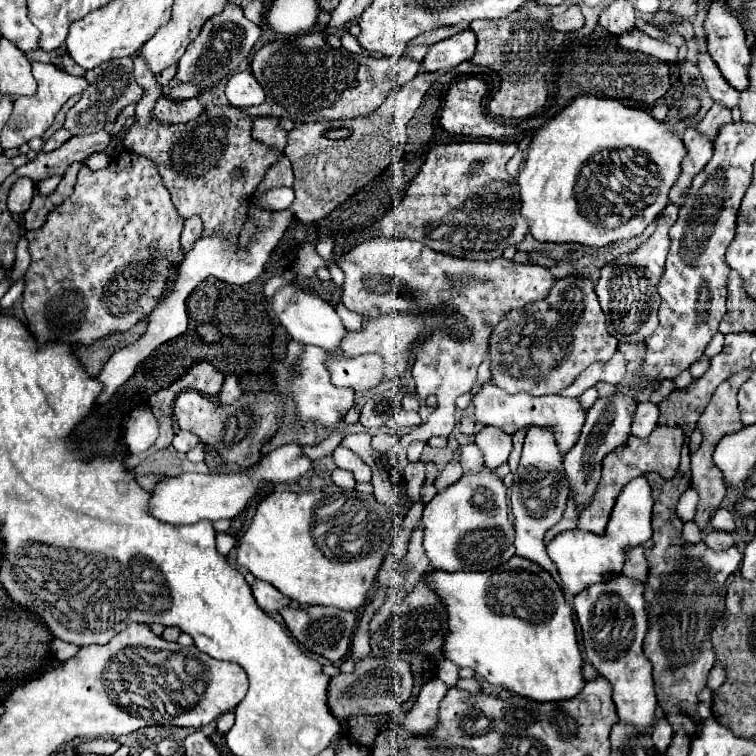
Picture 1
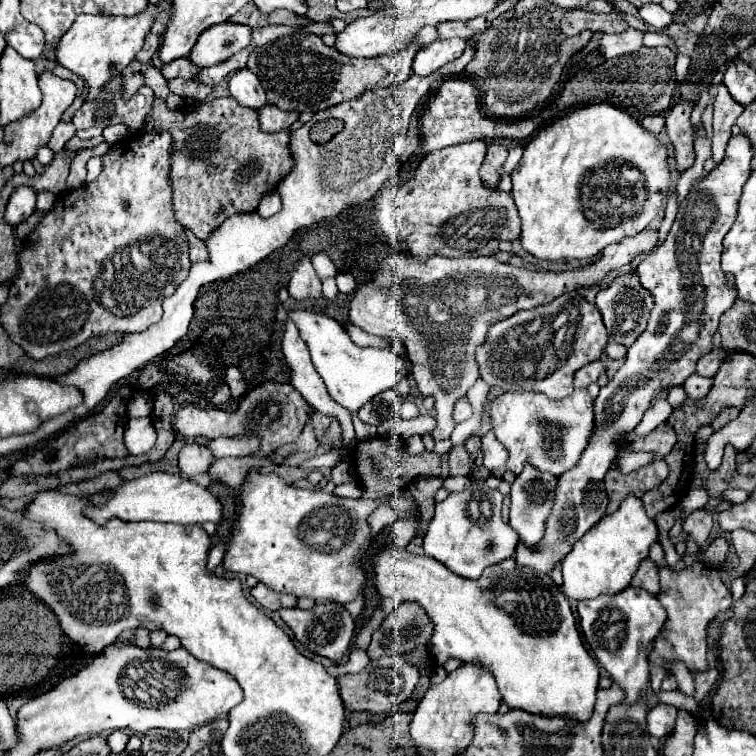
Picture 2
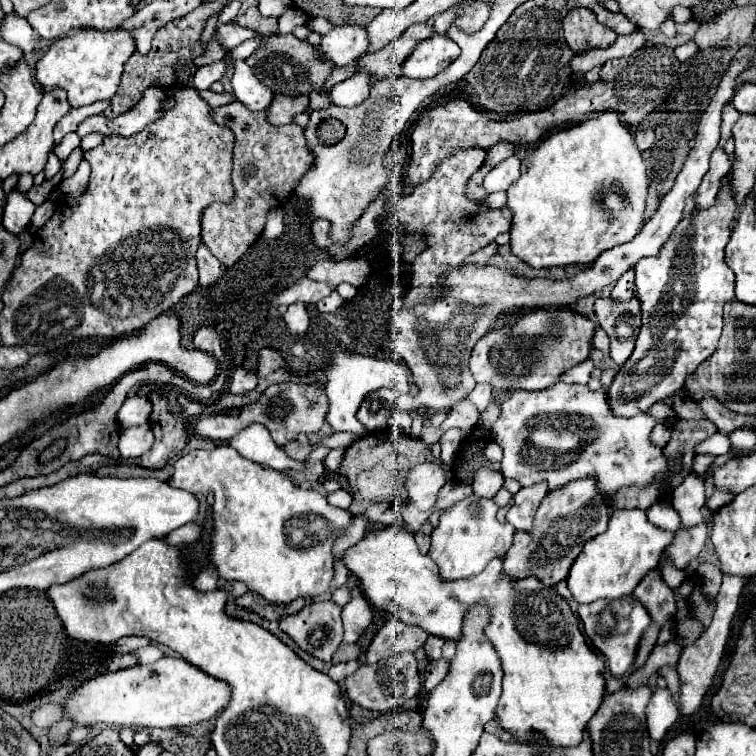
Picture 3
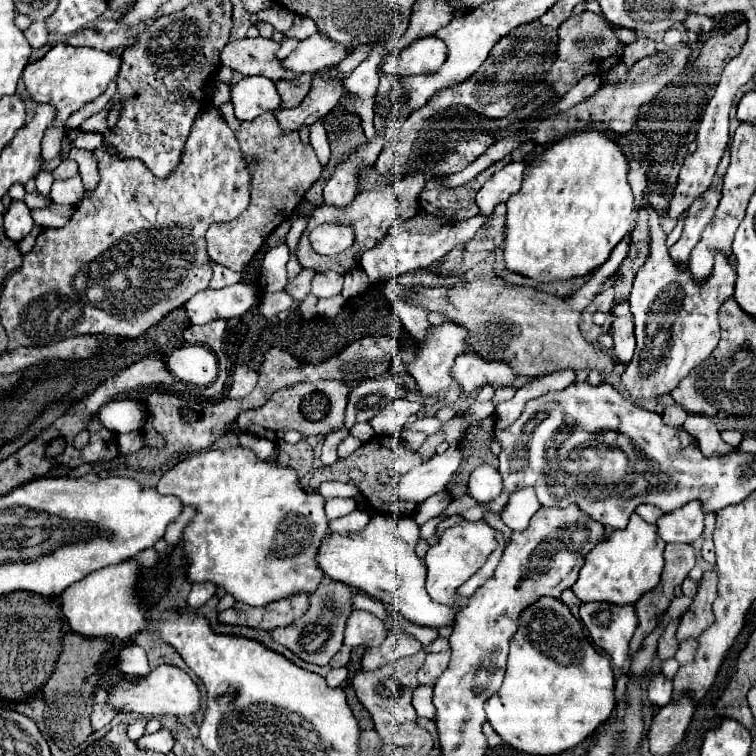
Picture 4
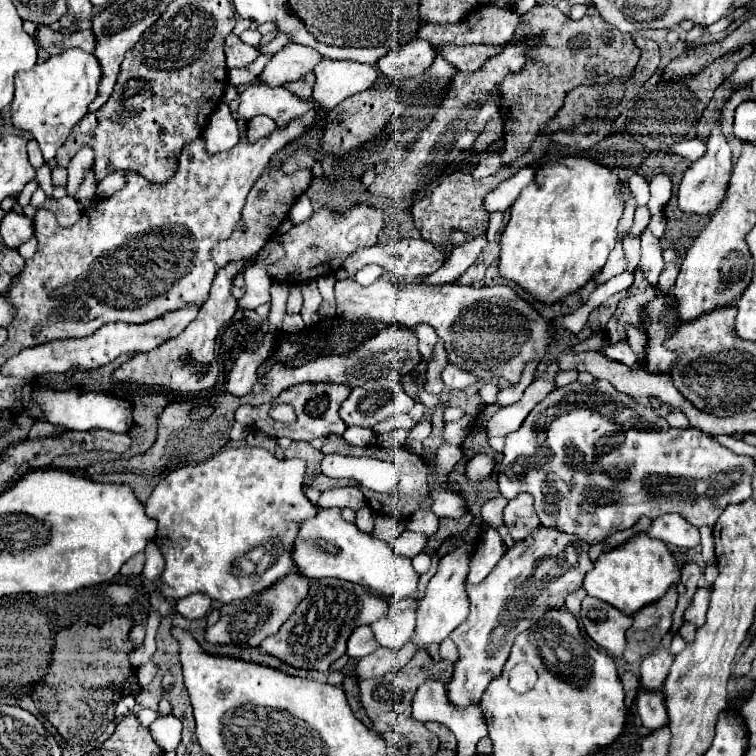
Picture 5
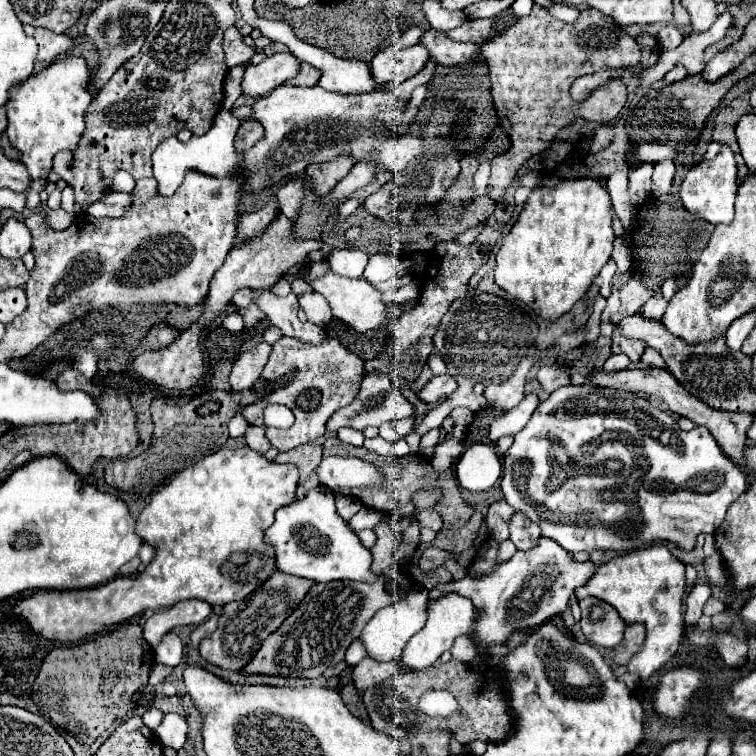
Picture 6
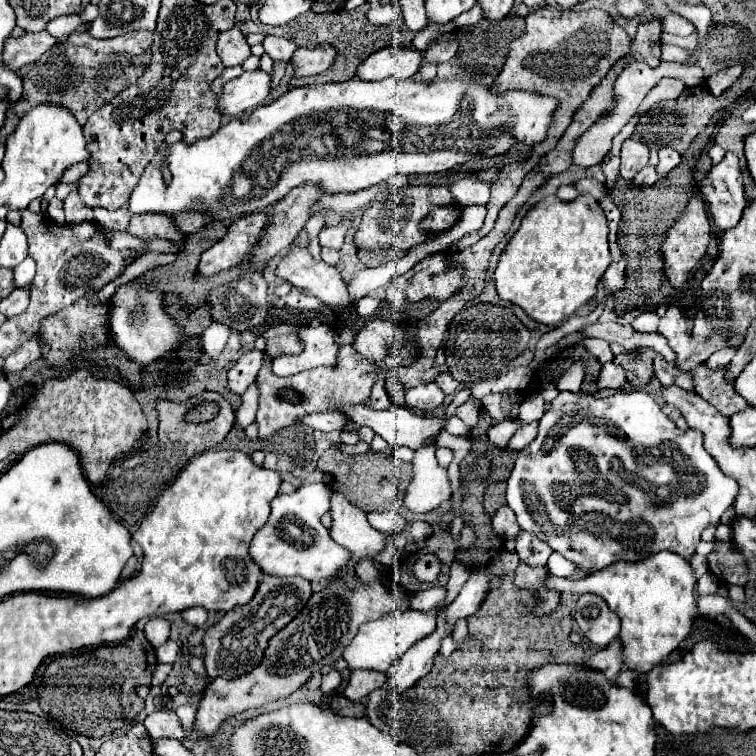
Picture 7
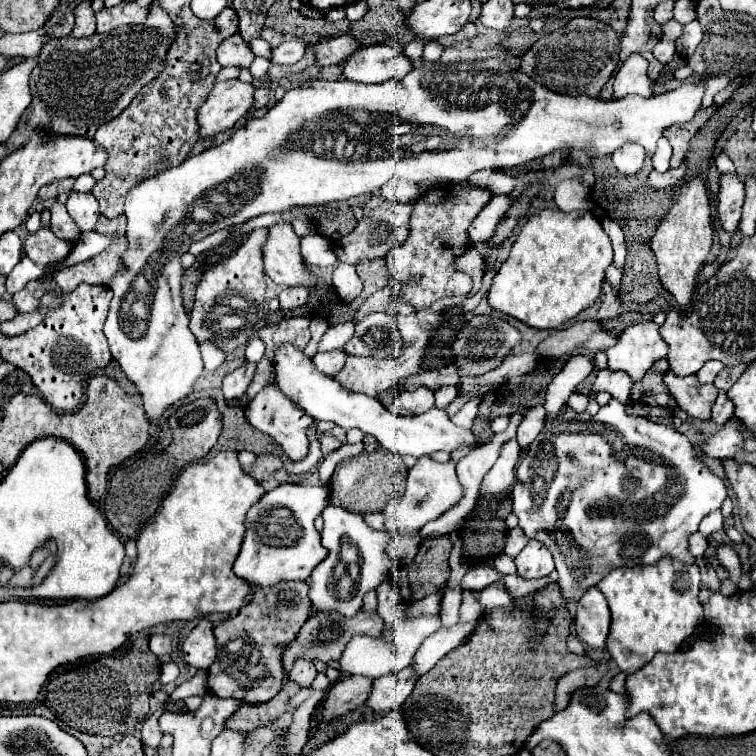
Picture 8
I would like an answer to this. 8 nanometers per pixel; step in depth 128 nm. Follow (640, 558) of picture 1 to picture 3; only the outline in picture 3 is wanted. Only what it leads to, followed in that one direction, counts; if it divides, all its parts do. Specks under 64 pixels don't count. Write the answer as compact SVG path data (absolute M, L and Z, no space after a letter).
M652 570L638 586L634 592L636 600L640 600L640 604L648 610L652 624L648 630L644 630L644 636L640 638L638 644L638 654L636 654L636 666L634 668L642 668L646 664L646 658L650 656L652 648L656 646L658 634L662 630L662 626L674 618L676 614L676 598L674 592L666 586L666 582L658 576L656 570Z

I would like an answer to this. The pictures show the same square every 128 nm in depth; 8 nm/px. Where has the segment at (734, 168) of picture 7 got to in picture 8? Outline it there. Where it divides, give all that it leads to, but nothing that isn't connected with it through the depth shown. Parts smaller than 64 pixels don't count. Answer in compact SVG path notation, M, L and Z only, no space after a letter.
M722 176L720 178L720 192L718 192L718 220L722 228L734 234L744 204L744 182L736 176Z

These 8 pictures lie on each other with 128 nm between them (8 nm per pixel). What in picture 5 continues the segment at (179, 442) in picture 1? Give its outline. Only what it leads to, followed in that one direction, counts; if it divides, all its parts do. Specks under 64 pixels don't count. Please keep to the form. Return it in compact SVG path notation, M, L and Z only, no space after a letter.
M244 446L220 451L218 456L196 466L182 466L170 472L154 488L144 506L146 514L158 522L154 542L166 560L166 570L162 572L160 582L156 582L160 596L178 600L202 592L212 600L228 604L232 600L250 598L294 572L292 544L298 532L296 524L312 518L318 510L318 506L304 496L304 470L304 460L278 460L264 448Z

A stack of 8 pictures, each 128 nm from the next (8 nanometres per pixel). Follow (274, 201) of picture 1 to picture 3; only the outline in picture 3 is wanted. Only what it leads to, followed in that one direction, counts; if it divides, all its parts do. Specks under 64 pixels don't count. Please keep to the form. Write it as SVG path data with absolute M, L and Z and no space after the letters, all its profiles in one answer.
M274 208L270 214L268 214L268 222L266 222L266 228L264 228L264 238L266 240L276 240L282 236L282 230L284 230L284 224L282 224L282 208Z

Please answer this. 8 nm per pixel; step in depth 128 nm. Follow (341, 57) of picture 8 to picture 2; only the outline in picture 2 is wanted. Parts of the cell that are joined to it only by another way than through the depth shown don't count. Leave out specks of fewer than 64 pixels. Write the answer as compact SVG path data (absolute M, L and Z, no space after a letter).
M272 104L260 108L258 114L260 114L260 128L264 132L278 132L282 128L290 128L290 124L298 120L298 112L284 112Z

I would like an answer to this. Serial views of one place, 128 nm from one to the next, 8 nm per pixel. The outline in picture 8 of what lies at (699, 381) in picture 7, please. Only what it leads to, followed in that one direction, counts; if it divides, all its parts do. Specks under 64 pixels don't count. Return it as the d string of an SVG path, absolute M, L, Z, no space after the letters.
M720 392L714 406L712 406L712 420L720 426L726 424L726 420L734 418L734 404L726 398L726 392Z

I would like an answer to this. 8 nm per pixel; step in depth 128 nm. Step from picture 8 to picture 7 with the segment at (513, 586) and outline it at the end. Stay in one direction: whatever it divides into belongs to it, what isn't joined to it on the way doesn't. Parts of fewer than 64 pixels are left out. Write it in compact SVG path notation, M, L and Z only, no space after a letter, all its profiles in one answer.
M666 550L642 562L616 562L576 582L552 576L552 580L546 580L544 586L560 594L592 592L602 596L608 608L616 612L618 618L622 620L618 638L622 642L624 664L626 668L636 670L640 674L652 670L656 664L660 664L680 646L680 642L690 634L692 620L698 614L696 596L694 596L694 586L696 586L694 570L690 562L686 562L682 556L676 556L674 552L666 552Z

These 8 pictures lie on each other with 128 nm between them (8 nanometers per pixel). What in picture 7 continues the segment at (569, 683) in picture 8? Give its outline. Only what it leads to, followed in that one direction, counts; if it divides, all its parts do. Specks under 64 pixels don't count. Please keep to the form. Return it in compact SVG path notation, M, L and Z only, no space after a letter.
M612 640L612 644L598 650L594 656L590 656L584 662L584 666L598 670L598 672L604 672L604 676L610 682L614 682L616 674L620 674L620 668L622 668L622 644L620 644L620 640Z

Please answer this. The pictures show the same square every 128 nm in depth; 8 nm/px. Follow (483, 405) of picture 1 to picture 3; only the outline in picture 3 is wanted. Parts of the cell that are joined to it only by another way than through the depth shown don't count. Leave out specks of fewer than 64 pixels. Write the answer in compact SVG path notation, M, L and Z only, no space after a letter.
M558 382L544 390L516 390L502 404L502 414L492 428L492 440L504 450L500 472L504 478L528 486L534 482L546 482L548 492L562 488L572 480L594 476L600 496L610 506L612 496L620 488L638 486L646 488L650 482L660 482L658 500L672 502L672 474L680 474L684 466L676 460L668 460L656 444L650 440L650 432L656 426L656 418L640 414L636 418L618 418L608 406L608 390L590 390L580 384Z

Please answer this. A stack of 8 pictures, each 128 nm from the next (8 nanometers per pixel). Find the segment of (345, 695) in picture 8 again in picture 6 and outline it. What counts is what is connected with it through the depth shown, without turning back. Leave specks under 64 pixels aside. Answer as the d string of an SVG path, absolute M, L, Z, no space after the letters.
M364 658L352 670L354 686L358 688L358 692L364 692L366 688L372 688L372 686L388 680L390 676L394 676L398 672L398 666L400 666L400 662L376 662L372 658Z

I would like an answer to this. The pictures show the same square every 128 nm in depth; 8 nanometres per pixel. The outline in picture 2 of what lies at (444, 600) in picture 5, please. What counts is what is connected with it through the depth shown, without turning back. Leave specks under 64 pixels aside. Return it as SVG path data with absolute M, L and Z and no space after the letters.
M474 480L472 486L460 494L448 494L444 502L436 504L436 514L424 536L424 552L458 576L478 578L484 568L512 558L516 550L516 530L502 522L500 508L502 494L490 490L482 480Z

